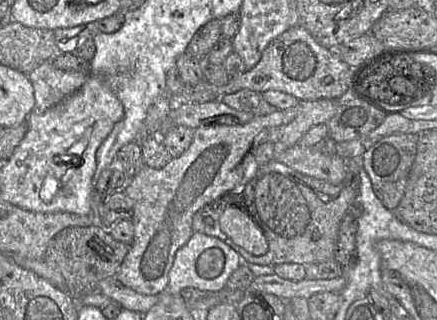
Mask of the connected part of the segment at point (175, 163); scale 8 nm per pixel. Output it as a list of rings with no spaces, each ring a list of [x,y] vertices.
[[[339,100],[299,101],[297,105],[289,109],[274,110],[267,115],[255,116],[245,124],[201,126],[194,130],[192,143],[181,156],[173,158],[161,169],[145,165],[123,189],[133,202],[131,220],[134,225],[134,238],[116,278],[124,286],[143,295],[158,295],[163,292],[169,282],[169,271],[173,265],[176,251],[185,245],[194,233],[192,229],[193,215],[200,208],[222,195],[240,188],[243,190],[261,166],[278,160],[278,157],[296,145],[310,128],[327,123],[336,114],[338,108]]]

